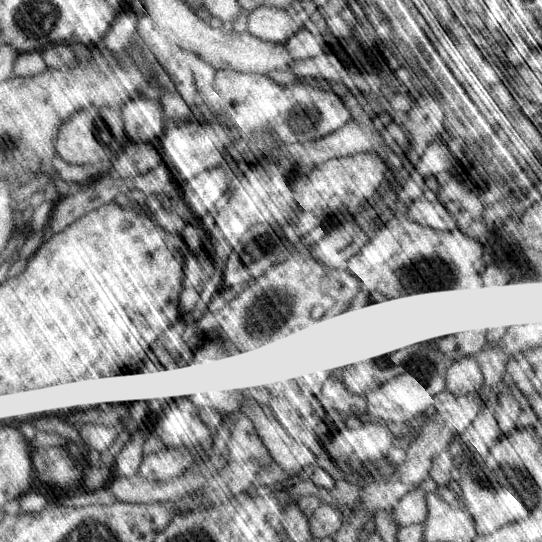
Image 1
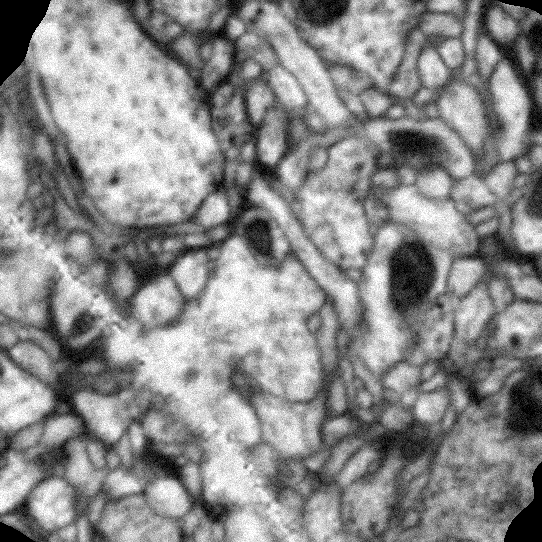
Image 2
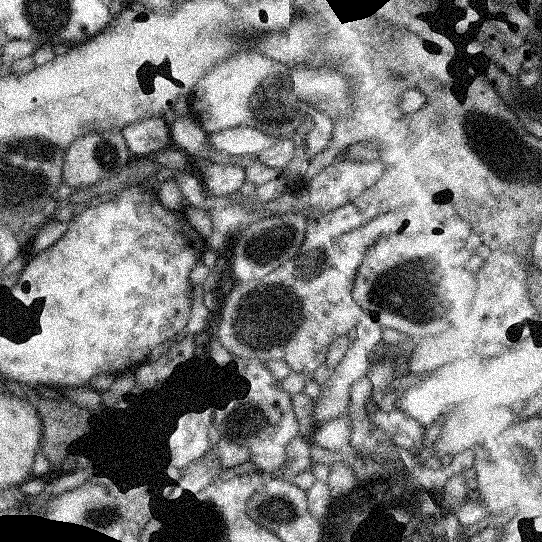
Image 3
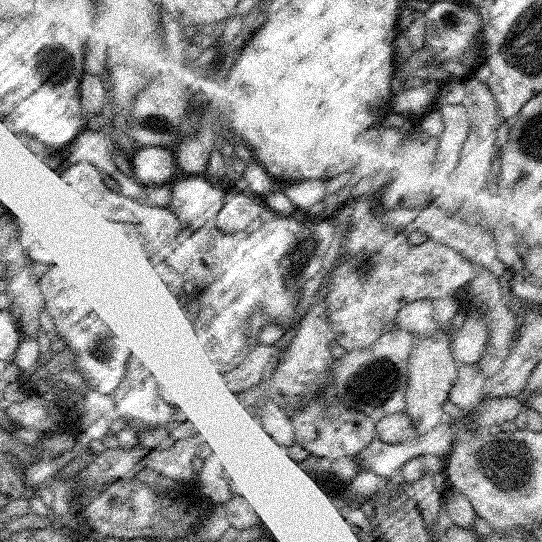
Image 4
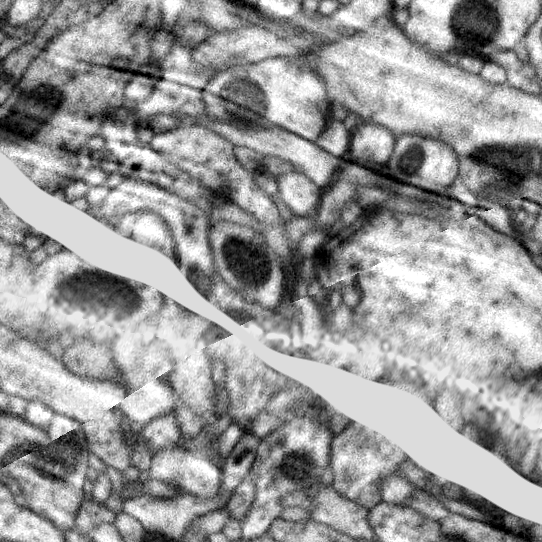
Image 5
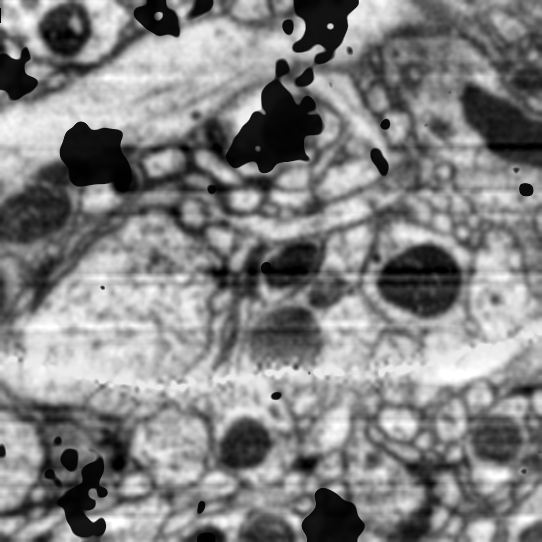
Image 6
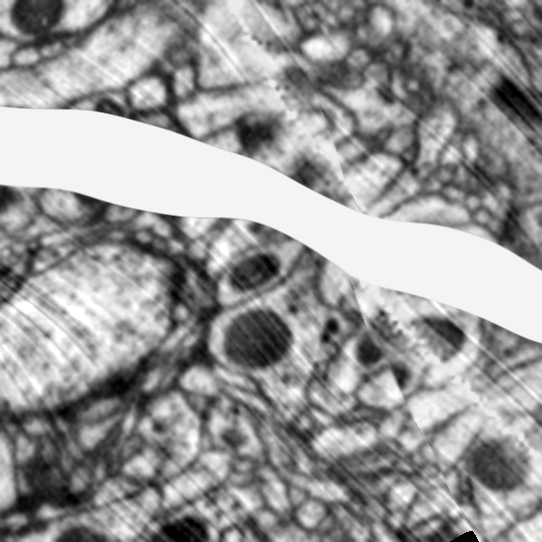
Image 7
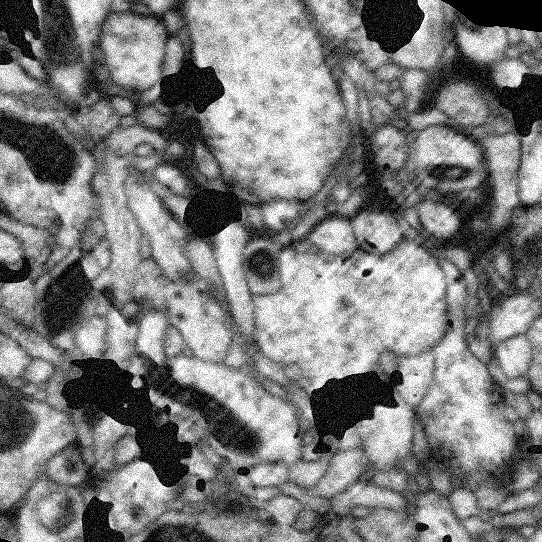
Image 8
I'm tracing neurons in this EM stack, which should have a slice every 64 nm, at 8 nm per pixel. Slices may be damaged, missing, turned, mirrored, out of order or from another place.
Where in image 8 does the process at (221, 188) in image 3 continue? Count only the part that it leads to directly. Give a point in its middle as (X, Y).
(333, 234)

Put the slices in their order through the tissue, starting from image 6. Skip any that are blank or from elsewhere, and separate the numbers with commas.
6, 3, 5, 7, 1, 4, 2, 8

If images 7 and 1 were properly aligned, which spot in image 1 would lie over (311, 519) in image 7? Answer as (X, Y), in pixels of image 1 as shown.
(324, 528)

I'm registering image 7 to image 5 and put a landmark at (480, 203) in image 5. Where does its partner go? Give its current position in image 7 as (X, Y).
(21, 241)

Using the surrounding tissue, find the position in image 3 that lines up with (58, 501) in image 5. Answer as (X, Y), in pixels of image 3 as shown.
(504, 495)

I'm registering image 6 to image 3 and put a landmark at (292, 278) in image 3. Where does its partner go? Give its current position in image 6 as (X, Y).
(310, 303)

